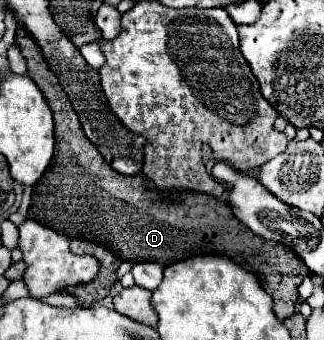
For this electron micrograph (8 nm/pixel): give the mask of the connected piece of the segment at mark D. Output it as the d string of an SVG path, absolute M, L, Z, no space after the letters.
M18 26L16 32L16 44L22 50L22 56L26 58L28 76L36 82L36 86L42 90L52 114L54 114L54 136L56 136L56 152L52 158L52 164L44 172L44 176L34 184L32 192L32 204L28 210L28 218L64 234L66 238L78 238L78 240L92 240L102 246L106 246L110 252L114 252L120 260L128 262L158 262L162 266L170 266L174 262L200 256L200 254L218 254L228 256L244 270L258 276L262 288L272 296L274 300L274 314L280 320L290 318L294 314L296 302L298 302L298 286L308 276L308 268L284 244L264 240L250 232L242 222L238 222L230 210L230 206L214 196L206 196L192 190L160 190L150 180L146 180L142 174L138 176L122 176L116 170L112 170L94 144L84 136L78 116L72 110L72 104L62 90L58 78L54 72L50 72L46 60L42 58L42 52L38 50L36 42L26 34L22 26Z

